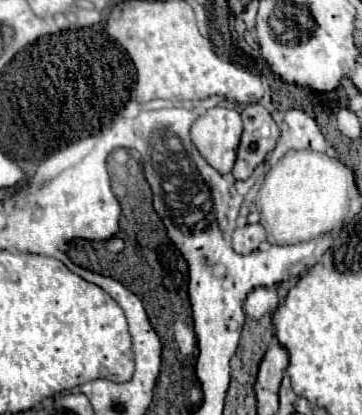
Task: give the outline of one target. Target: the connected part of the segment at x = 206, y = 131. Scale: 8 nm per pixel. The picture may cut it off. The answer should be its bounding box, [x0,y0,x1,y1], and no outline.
[190,107,242,177]

